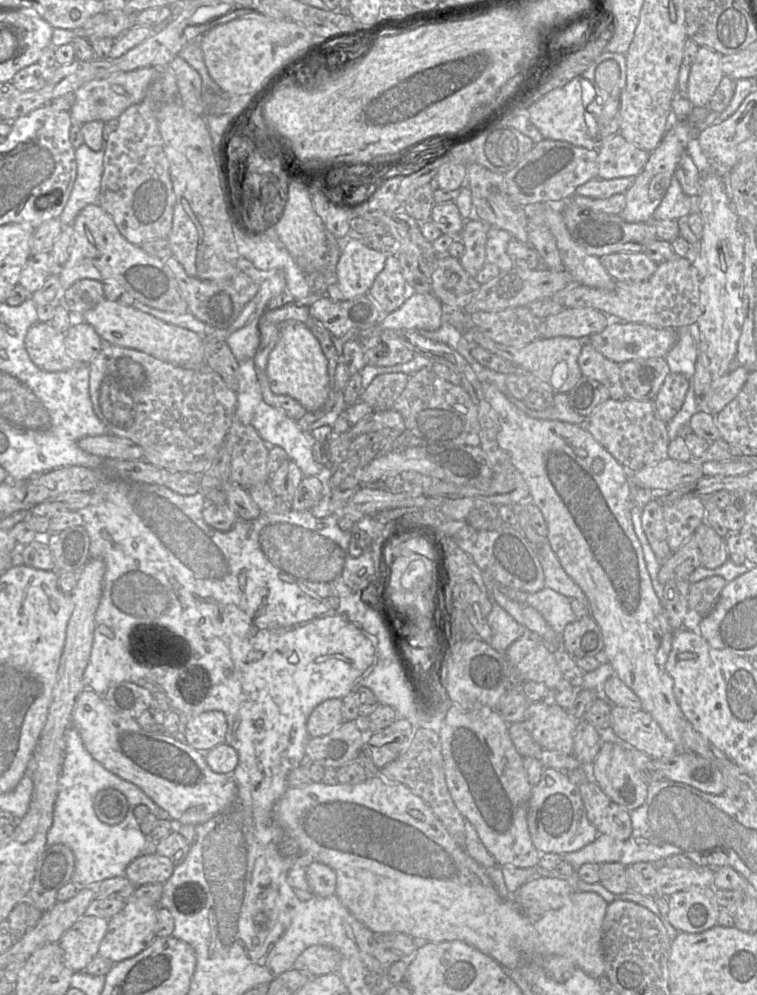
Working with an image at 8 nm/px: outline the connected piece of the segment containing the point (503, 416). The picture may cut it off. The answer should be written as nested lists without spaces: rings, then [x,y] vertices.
[[[483,381],[481,387],[498,417],[498,445],[509,455],[511,464],[527,482],[530,500],[540,509],[547,525],[546,540],[566,573],[585,593],[590,616],[601,629],[603,651],[615,675],[638,696],[642,709],[651,714],[678,751],[688,751],[682,740],[686,718],[673,693],[674,680],[665,668],[674,631],[665,619],[661,601],[653,589],[646,568],[641,544],[634,532],[630,513],[630,472],[581,425],[529,417],[512,404],[495,385]]]

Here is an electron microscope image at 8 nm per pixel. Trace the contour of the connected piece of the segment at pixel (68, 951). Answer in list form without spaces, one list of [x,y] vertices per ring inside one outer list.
[[[89,912],[80,917],[60,938],[65,961],[75,972],[84,971],[98,955],[102,939],[108,928],[108,920]]]

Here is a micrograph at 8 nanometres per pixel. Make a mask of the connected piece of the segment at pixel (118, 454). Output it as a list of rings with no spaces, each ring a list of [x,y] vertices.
[[[111,434],[86,436],[78,440],[77,446],[102,459],[141,460],[144,457],[143,449],[132,440]]]

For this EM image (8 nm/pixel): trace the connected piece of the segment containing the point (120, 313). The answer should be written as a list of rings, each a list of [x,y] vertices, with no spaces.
[[[103,299],[82,315],[84,322],[90,324],[101,337],[118,345],[133,348],[151,355],[161,361],[182,368],[193,369],[205,365],[205,339],[199,334],[164,322],[153,315],[137,310],[132,305]]]

